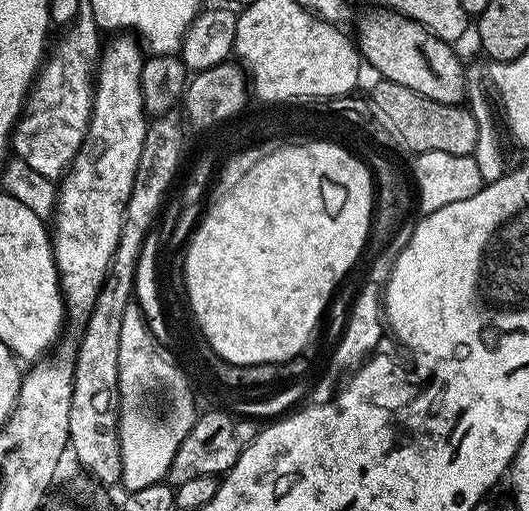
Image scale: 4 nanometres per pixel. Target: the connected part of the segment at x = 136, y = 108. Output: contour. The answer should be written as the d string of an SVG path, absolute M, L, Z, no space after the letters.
M119 33L111 44L102 48L97 80L95 100L91 110L91 120L87 126L87 138L83 148L71 162L71 167L57 187L55 213L53 216L53 238L51 248L55 250L55 264L59 270L59 285L63 289L63 301L70 322L82 325L91 315L93 305L101 293L107 273L111 269L113 253L117 241L121 241L121 229L127 220L129 197L133 193L133 177L137 177L137 161L141 161L141 145L145 145L145 133L149 126L148 116L143 110L141 93L141 69L145 58L140 40L131 33Z

